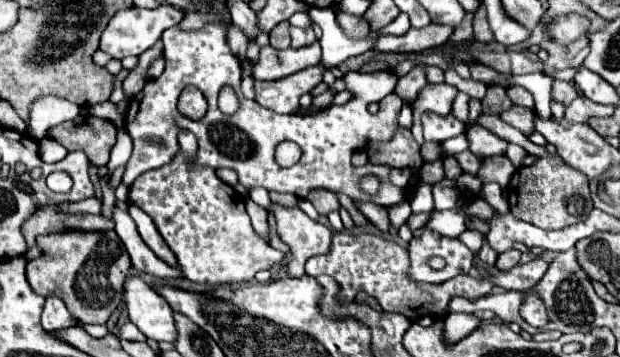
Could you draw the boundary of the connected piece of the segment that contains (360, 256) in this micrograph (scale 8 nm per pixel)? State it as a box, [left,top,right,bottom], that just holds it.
[306,231,548,327]

